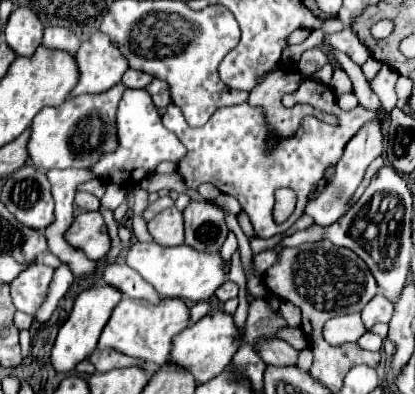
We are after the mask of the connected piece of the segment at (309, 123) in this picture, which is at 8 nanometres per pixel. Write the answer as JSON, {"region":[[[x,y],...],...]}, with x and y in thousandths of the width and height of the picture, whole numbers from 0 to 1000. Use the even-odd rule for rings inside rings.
{"region":[[[735,206],[716,231],[716,256],[745,261],[754,277],[783,292],[807,292],[812,317],[793,317],[754,292],[730,297],[711,343],[672,353],[672,363],[648,378],[643,360],[653,327],[634,299],[631,274],[610,272],[595,259],[523,277],[489,322],[460,322],[446,307],[441,282],[422,261],[412,261],[393,287],[393,317],[412,327],[451,373],[451,393],[427,419],[427,439],[436,444],[441,464],[455,480],[475,480],[484,464],[513,464],[533,480],[533,490],[566,500],[581,515],[581,530],[600,546],[614,591],[634,607],[692,586],[713,563],[733,541],[742,497],[759,464],[778,449],[778,434],[822,398],[827,368],[836,368],[836,358],[865,332],[880,307],[889,307],[894,297],[918,302],[913,287],[884,282],[875,272],[860,272],[841,287],[822,282],[807,266],[802,231],[769,206]],[[677,475],[706,480],[716,513],[696,556],[667,566],[658,556],[658,520],[663,480]]]}

